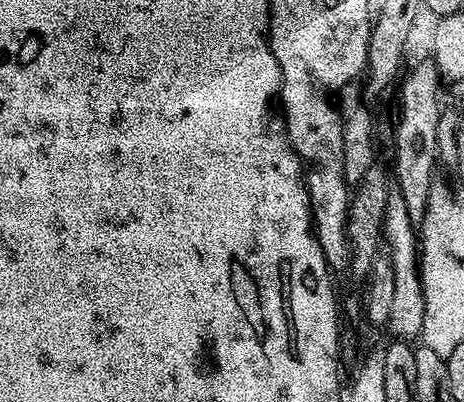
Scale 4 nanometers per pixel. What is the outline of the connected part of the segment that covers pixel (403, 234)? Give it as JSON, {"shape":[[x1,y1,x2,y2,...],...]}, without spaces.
{"shape":[[399,194,388,197,388,205,384,210,382,225,382,244,386,249,389,264,392,265,392,297,390,298,390,318,386,325,387,331,393,332,396,338,419,337,424,330,424,287,420,281,420,254,418,251,418,228,406,210,406,202]]}

